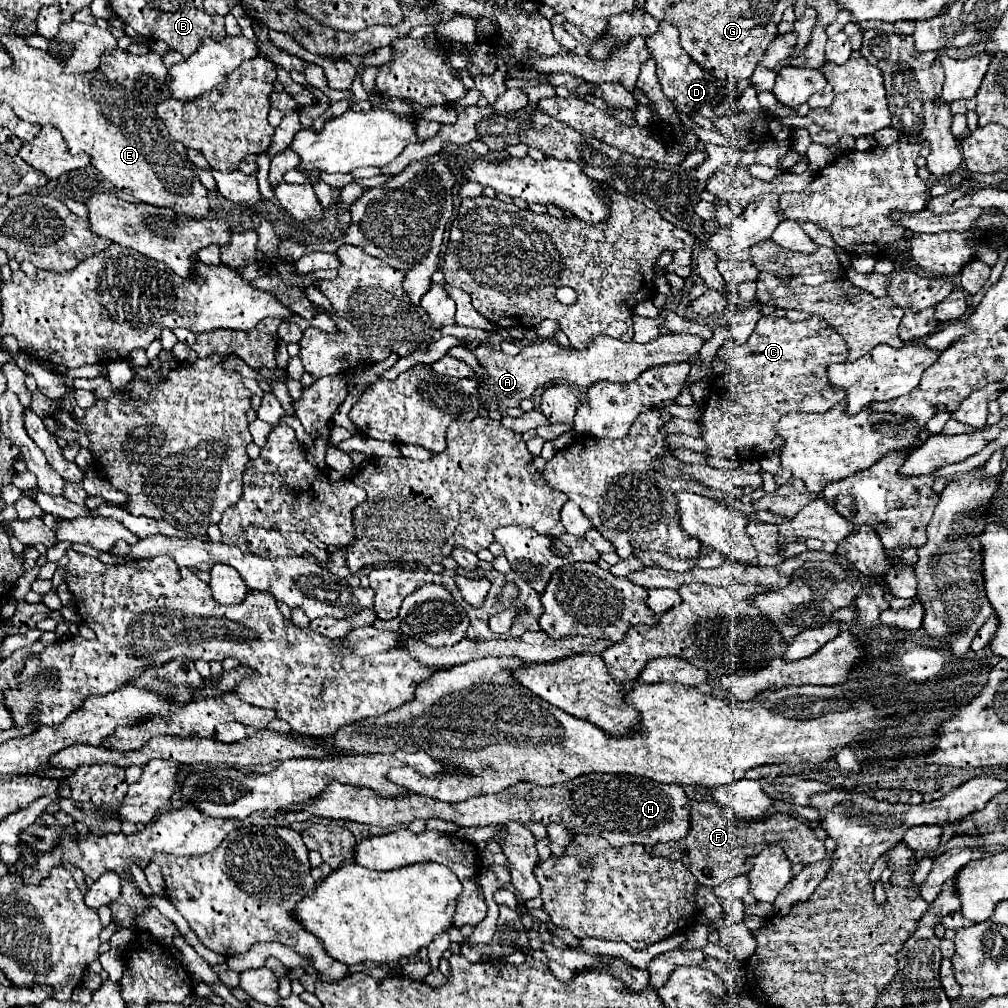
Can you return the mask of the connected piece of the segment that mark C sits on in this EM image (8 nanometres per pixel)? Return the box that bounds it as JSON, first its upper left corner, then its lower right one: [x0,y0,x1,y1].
[697,315,847,459]

